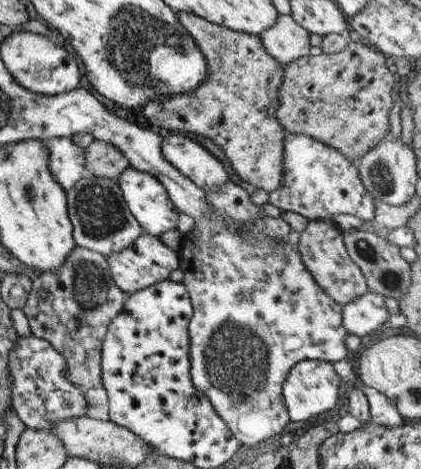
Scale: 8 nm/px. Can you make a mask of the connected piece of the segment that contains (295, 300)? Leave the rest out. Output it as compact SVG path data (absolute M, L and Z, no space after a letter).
M227 180L217 190L204 191L211 204L211 217L199 217L193 227L182 235L176 252L179 268L183 270L181 284L185 286L192 306L188 322L189 379L201 391L225 426L240 442L242 448L254 448L279 434L289 422L281 385L289 369L297 362L313 359L334 363L353 354L345 347L347 330L341 322L341 309L315 282L303 265L297 250L286 242L248 240L237 224L261 218L260 205L249 201L249 194L240 185Z

